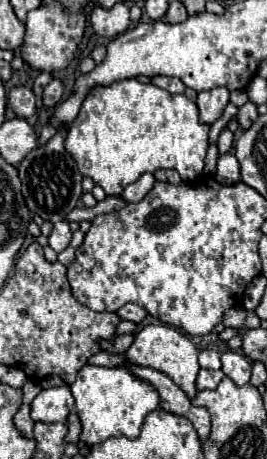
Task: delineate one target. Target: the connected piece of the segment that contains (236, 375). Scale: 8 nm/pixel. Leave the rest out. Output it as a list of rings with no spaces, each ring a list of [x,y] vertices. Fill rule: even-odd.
[[[225,351],[221,355],[221,371],[235,383],[235,385],[245,385],[249,383],[251,377],[251,361],[245,355],[239,355],[235,351]]]

